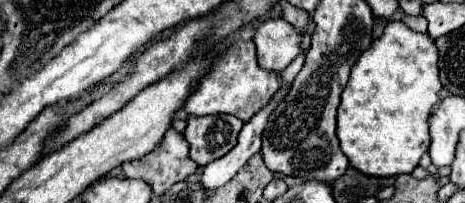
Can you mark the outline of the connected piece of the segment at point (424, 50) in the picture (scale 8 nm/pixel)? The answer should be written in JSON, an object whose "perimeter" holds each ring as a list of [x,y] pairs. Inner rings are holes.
{"perimeter":[[[390,22],[384,34],[354,62],[350,80],[338,106],[338,140],[350,164],[368,176],[410,174],[430,146],[428,118],[440,104],[442,82],[438,76],[438,48],[428,32],[414,32],[404,22]]]}

